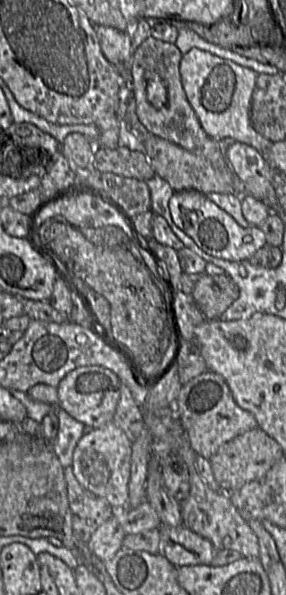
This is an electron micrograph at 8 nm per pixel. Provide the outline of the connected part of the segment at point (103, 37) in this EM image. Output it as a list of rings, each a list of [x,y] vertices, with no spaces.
[[[95,25],[95,31],[100,43],[100,47],[102,53],[105,58],[117,69],[120,75],[120,88],[121,88],[121,77],[122,84],[125,82],[128,86],[128,89],[132,90],[131,83],[131,40],[130,36],[122,31],[119,31],[115,28],[103,26],[103,25]]]

